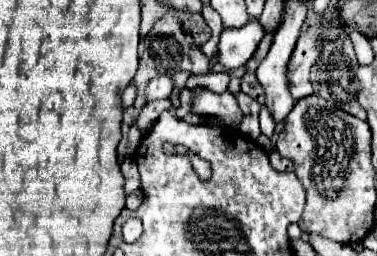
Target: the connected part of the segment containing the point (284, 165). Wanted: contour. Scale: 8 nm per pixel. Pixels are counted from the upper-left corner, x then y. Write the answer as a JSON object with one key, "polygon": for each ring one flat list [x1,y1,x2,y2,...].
{"polygon":[[273,149,273,151,269,153,269,159,271,159,273,169,277,169,277,171,281,171,281,173,283,173,283,171,293,171,293,161,281,157,281,155,277,153,277,149]]}

